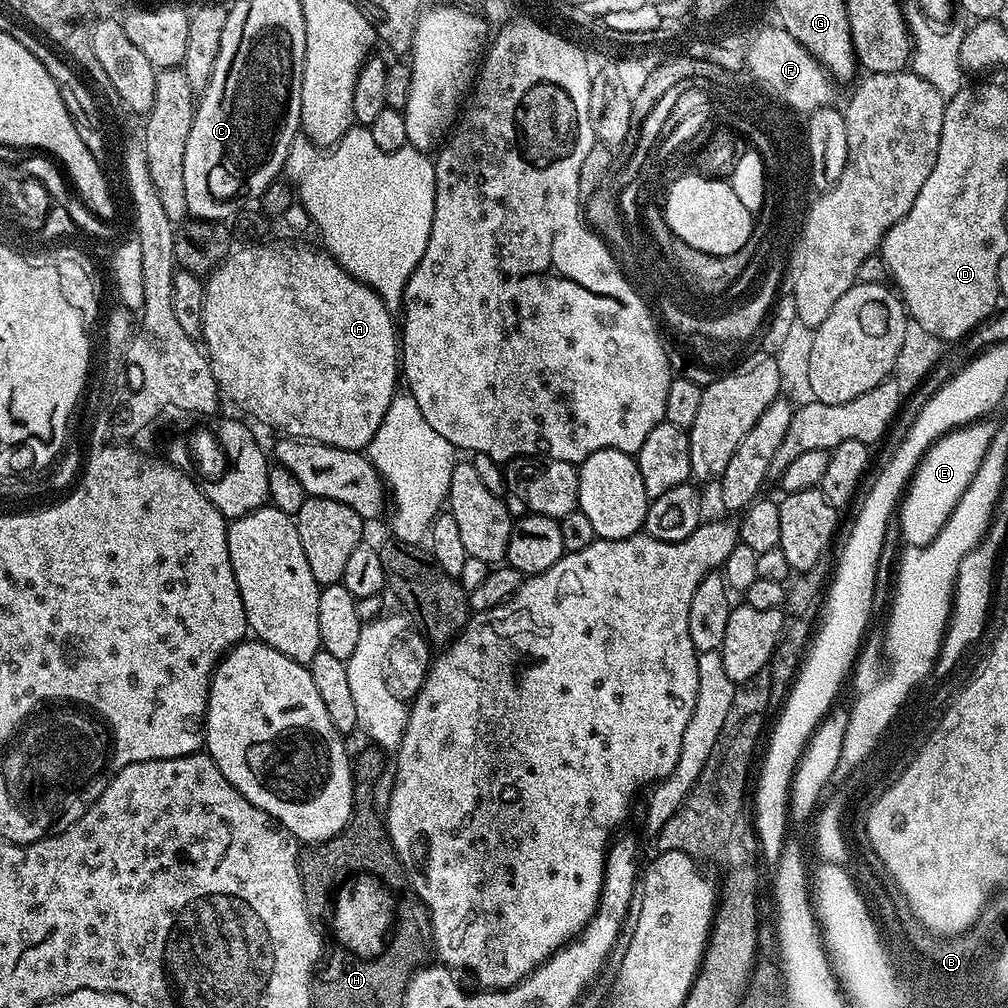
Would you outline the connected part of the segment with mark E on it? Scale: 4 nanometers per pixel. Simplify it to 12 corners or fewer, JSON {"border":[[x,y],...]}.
{"border":[[973,422],[920,460],[898,508],[906,544],[940,533],[991,446]]}

